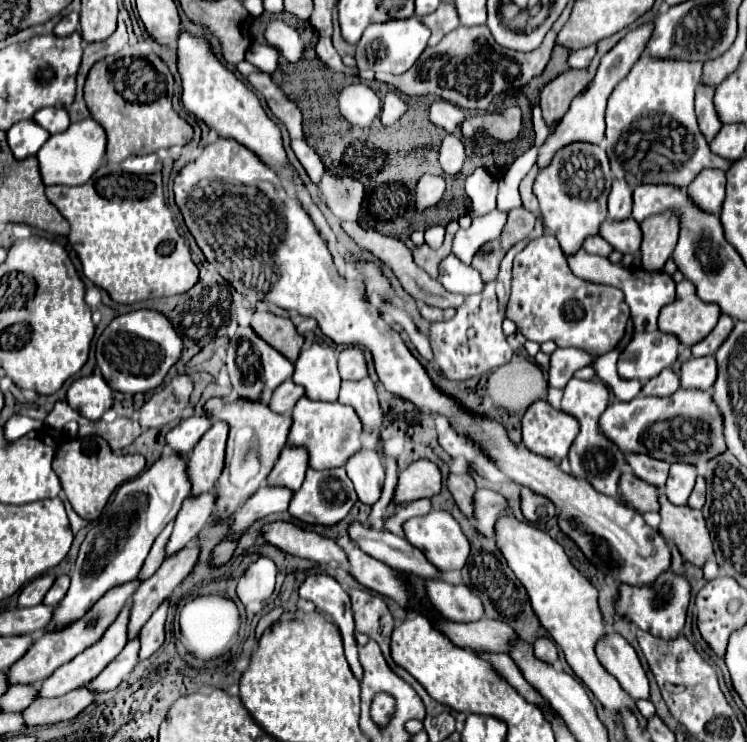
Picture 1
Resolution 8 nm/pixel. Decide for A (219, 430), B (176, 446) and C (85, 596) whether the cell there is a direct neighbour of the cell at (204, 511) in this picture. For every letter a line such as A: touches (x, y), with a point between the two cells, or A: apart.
A: touches (201, 493)
B: apart
C: touches (180, 507)

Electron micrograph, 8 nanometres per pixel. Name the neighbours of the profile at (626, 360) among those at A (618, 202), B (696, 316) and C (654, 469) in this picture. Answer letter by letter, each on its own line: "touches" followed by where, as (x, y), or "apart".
A: apart
B: touches (671, 333)
C: apart

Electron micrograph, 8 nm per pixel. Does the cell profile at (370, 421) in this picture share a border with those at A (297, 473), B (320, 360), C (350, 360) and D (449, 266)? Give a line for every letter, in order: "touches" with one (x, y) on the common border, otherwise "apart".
A: apart
B: touches (339, 391)
C: touches (354, 381)
D: apart

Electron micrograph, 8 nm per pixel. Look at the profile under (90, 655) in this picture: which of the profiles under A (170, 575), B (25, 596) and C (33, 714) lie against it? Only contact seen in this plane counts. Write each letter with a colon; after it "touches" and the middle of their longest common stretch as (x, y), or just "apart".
A: touches (128, 619)
B: apart
C: touches (63, 694)

